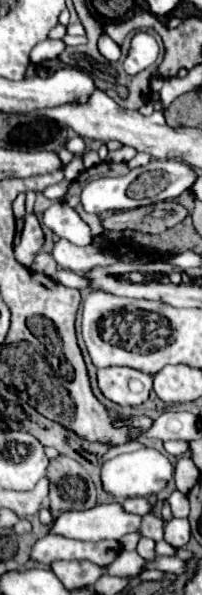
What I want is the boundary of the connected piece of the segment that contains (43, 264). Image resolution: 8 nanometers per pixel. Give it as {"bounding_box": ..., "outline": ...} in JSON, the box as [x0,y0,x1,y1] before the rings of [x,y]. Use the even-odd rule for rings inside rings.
{"bounding_box":[31,251,57,275],"outline":[[[41,251],[41,253],[37,253],[37,257],[35,257],[35,261],[33,261],[31,269],[33,269],[35,273],[43,273],[43,275],[53,275],[53,273],[57,271],[57,263],[55,263],[55,259],[53,259],[53,257],[49,255],[49,253]]]}

